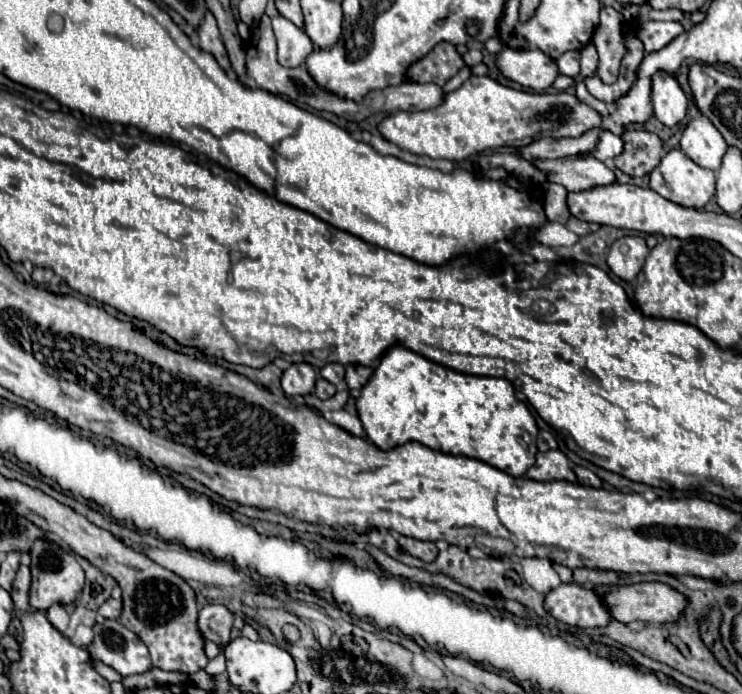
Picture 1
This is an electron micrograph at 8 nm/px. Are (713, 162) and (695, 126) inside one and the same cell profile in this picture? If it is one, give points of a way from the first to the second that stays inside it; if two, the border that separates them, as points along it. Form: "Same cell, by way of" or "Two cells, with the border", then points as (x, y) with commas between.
Same cell, by way of (715, 146)

